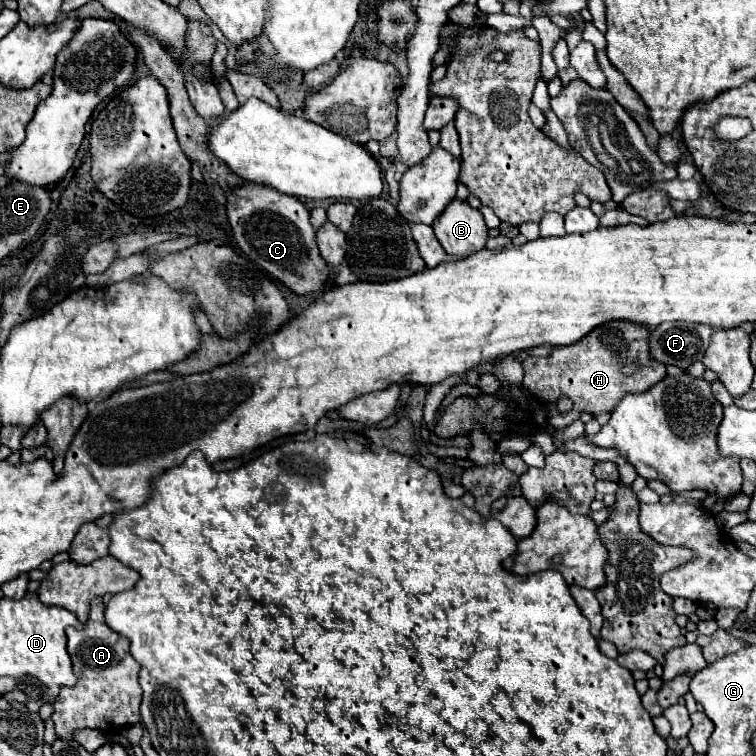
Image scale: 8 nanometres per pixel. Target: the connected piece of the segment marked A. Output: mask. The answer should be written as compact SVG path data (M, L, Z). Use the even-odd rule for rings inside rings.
M100 598L92 600L92 608L90 608L90 618L82 628L68 628L66 630L68 636L68 652L72 656L72 664L74 664L74 674L78 676L78 684L72 688L62 688L58 702L54 704L54 714L52 714L52 722L56 728L58 738L62 740L72 740L76 730L82 728L96 728L96 730L122 730L122 728L130 728L134 724L140 722L140 702L142 702L142 688L138 684L138 672L140 672L140 664L132 658L130 654L130 642L128 638L118 636L114 630L110 630L104 622L104 604Z

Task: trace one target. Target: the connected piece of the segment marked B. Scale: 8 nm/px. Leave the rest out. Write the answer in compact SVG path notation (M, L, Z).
M458 198L432 222L432 228L442 248L452 256L470 256L482 250L488 240L482 214Z

